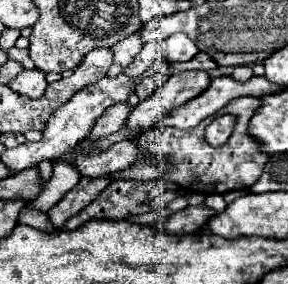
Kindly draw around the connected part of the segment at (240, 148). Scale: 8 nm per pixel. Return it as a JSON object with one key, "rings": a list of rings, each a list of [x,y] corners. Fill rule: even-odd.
{"rings":[[[241,96],[237,100],[231,100],[225,108],[221,108],[221,112],[215,112],[213,116],[205,118],[197,128],[191,128],[189,132],[181,132],[177,128],[153,128],[149,132],[143,132],[137,138],[137,144],[143,148],[147,158],[153,158],[153,154],[157,154],[157,156],[169,154],[171,172],[163,178],[183,186],[185,190],[201,192],[201,194],[209,196],[209,194],[225,194],[225,192],[239,190],[239,188],[251,188],[263,174],[265,164],[269,162],[269,156],[263,154],[261,148],[257,148],[257,144],[253,144],[253,136],[249,136],[249,132],[247,132],[249,120],[253,118],[257,104],[261,104],[261,98]],[[221,114],[239,114],[239,122],[237,122],[235,132],[229,138],[229,142],[219,148],[213,148],[211,144],[205,142],[203,130],[215,116],[221,116]]]}

